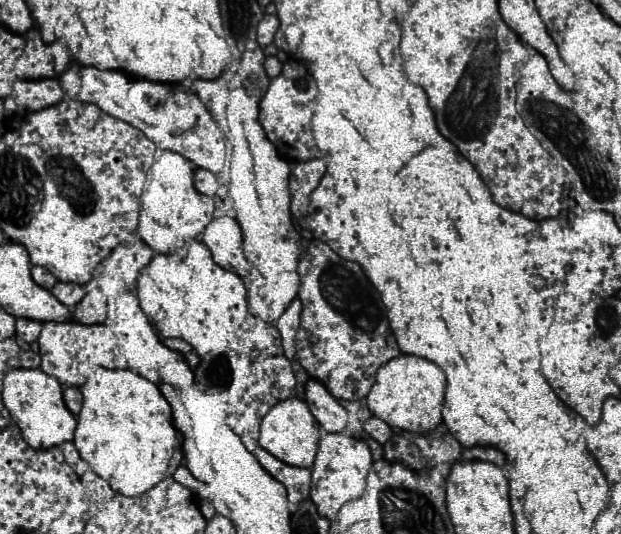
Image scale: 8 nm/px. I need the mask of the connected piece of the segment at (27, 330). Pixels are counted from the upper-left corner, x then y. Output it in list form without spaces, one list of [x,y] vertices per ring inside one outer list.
[[[18,318],[16,328],[18,328],[18,336],[20,336],[24,342],[32,344],[32,342],[36,342],[36,340],[38,340],[38,336],[40,336],[42,322],[28,320],[28,318]]]

